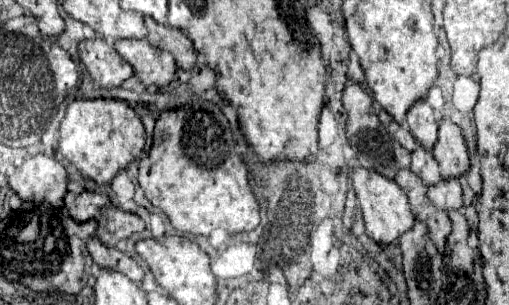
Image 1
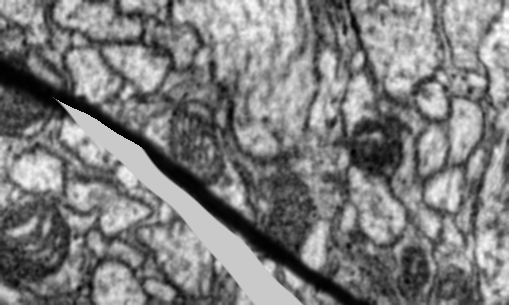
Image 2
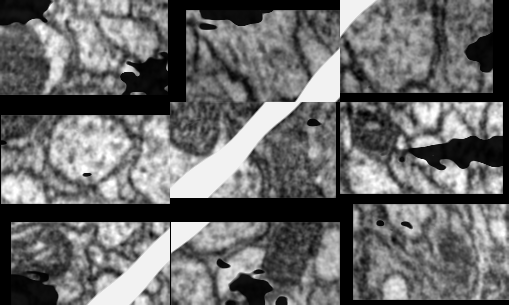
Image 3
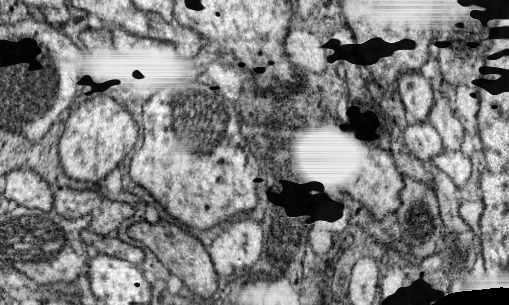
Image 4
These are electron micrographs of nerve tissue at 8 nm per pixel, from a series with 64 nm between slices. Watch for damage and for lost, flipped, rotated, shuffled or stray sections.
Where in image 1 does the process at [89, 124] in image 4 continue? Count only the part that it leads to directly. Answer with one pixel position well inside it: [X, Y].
[100, 137]

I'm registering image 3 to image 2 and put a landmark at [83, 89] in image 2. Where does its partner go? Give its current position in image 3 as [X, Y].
[88, 55]

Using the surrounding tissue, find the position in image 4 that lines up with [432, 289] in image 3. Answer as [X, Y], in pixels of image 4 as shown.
[393, 271]

